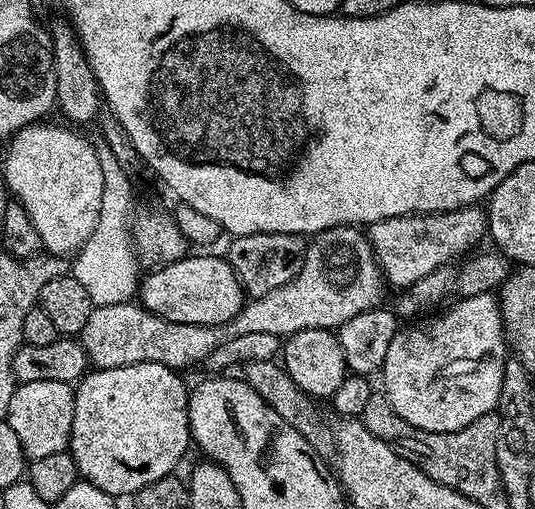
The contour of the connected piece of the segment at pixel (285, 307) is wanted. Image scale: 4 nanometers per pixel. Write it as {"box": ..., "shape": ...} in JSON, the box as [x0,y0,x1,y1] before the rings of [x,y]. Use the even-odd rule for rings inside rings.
{"box":[80,224,384,370],"shape":[[[341,224],[325,228],[306,245],[306,257],[298,276],[280,290],[247,299],[240,314],[226,324],[200,326],[184,322],[168,322],[137,303],[95,307],[84,322],[80,343],[86,359],[95,369],[132,366],[140,362],[156,362],[175,370],[205,361],[220,342],[238,338],[240,334],[272,334],[285,338],[300,330],[328,328],[337,330],[348,318],[364,314],[383,303],[384,277],[374,256],[367,233],[361,227]]]}

